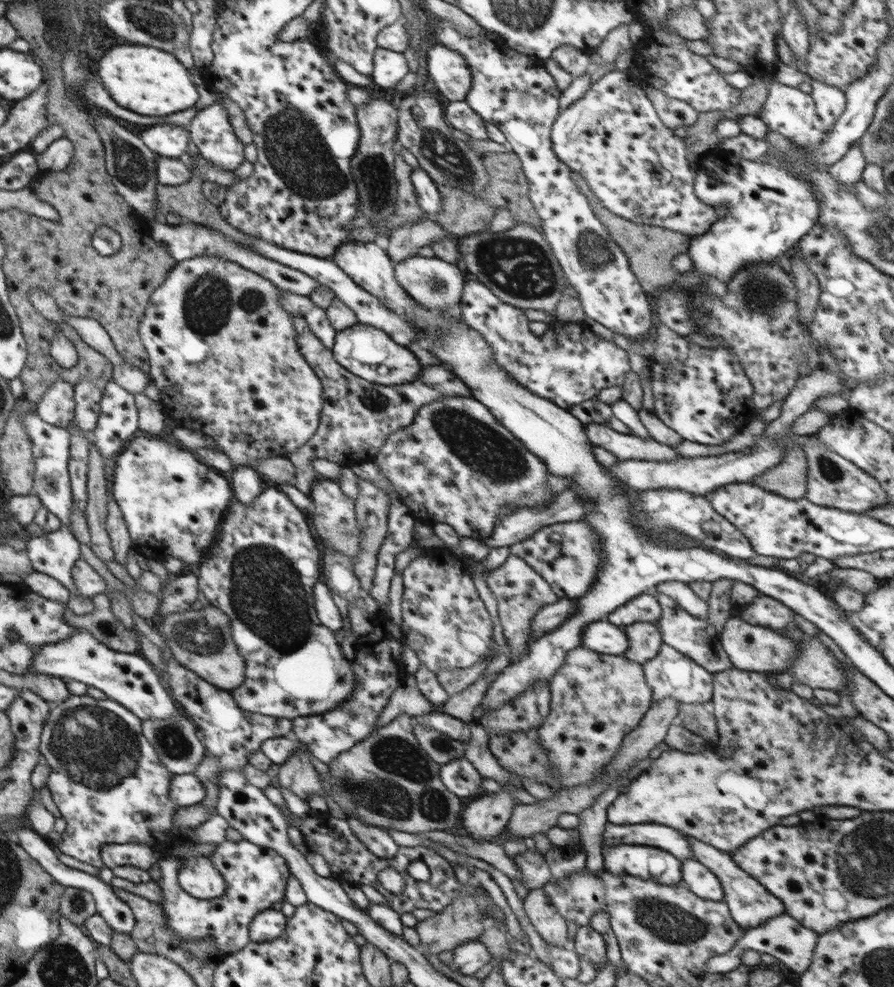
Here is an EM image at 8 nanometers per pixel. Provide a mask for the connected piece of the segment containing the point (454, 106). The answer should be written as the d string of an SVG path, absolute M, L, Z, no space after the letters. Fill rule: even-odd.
M466 101L452 102L446 108L446 120L452 128L462 130L470 138L488 140L485 120L470 108Z

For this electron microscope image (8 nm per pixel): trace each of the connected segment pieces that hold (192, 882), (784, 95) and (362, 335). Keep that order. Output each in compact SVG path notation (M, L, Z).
M182 856L186 862L179 876L180 884L190 896L213 899L226 894L226 879L210 856Z
M775 80L769 82L767 100L758 115L769 130L779 132L796 145L804 147L809 144L813 146L820 144L820 137L824 131L822 120L816 114L813 99L809 94L801 92L799 88L788 87Z
M356 322L348 328L337 331L331 350L338 364L374 384L382 386L406 384L418 380L418 376L422 374L422 364L409 348L396 344L383 330L366 324Z

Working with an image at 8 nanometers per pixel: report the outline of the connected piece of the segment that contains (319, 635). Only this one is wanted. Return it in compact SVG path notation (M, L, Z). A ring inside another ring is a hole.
M271 485L262 494L255 498L254 505L246 506L235 503L230 508L229 514L225 516L224 524L221 527L220 540L214 544L204 557L204 564L195 572L198 578L198 584L202 594L210 601L212 606L222 609L222 612L229 616L233 622L232 638L234 645L237 646L238 652L246 660L245 682L242 686L232 689L230 694L237 701L238 708L244 708L248 712L268 715L276 718L294 719L299 716L321 715L326 711L338 707L340 703L346 702L346 699L352 697L354 693L354 685L356 685L356 674L352 668L352 661L348 660L342 654L341 646L334 637L334 631L330 631L320 622L315 609L315 600L313 595L314 584L322 580L321 577L322 549L318 543L318 539L308 521L307 512L303 512L296 508L294 504L286 497L280 489L275 485Z

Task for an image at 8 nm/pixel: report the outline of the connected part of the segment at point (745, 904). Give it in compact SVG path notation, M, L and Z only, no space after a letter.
M688 835L690 840L690 848L692 848L692 854L694 859L704 864L706 868L709 868L720 879L724 895L724 902L726 902L734 922L742 928L742 930L748 930L756 928L759 924L766 922L766 919L772 918L776 915L785 914L786 908L782 904L782 900L778 900L774 894L770 894L755 878L752 878L750 874L742 870L734 859L730 857L729 853L722 852L710 843L706 844L694 837Z

